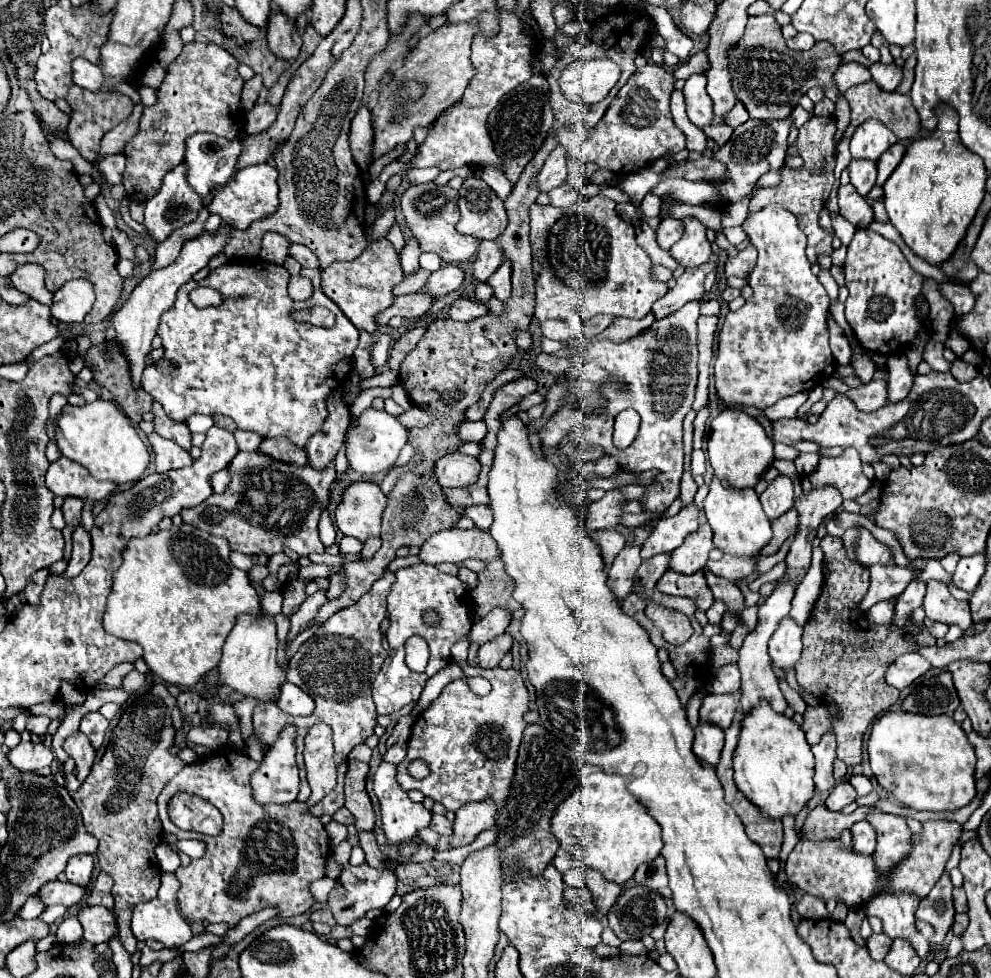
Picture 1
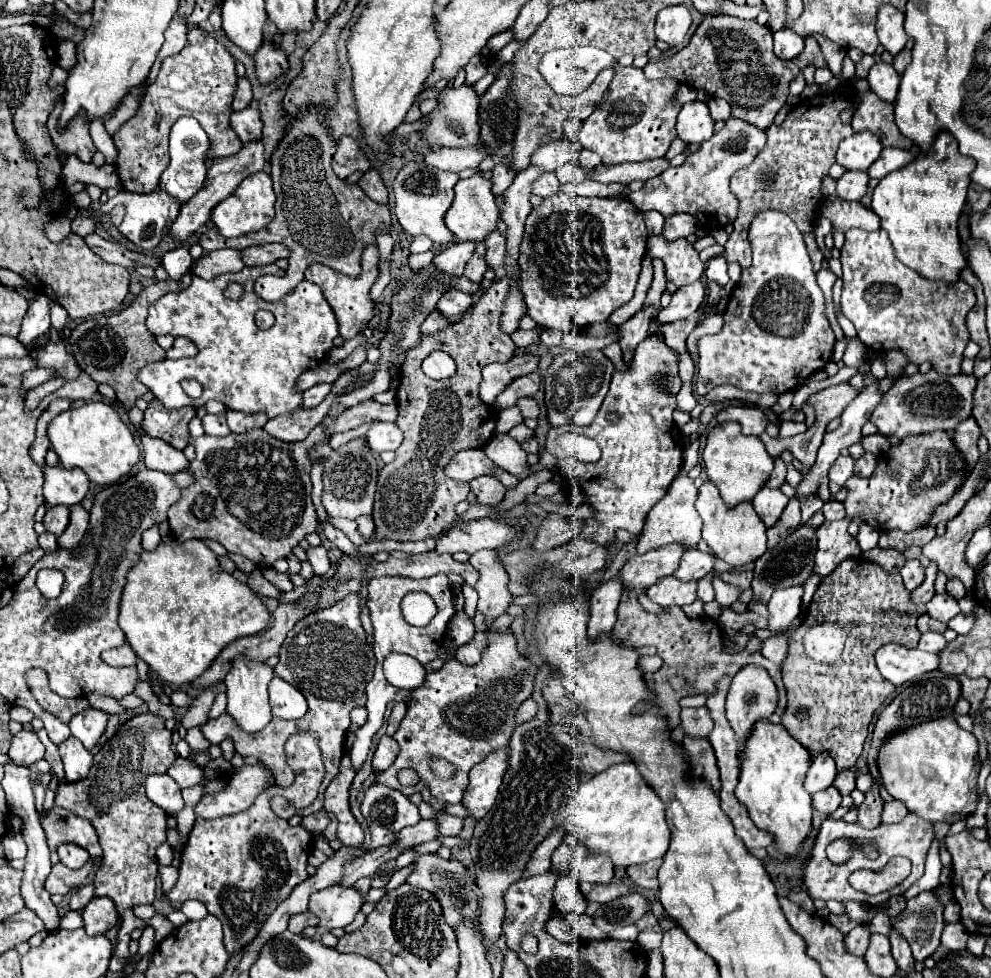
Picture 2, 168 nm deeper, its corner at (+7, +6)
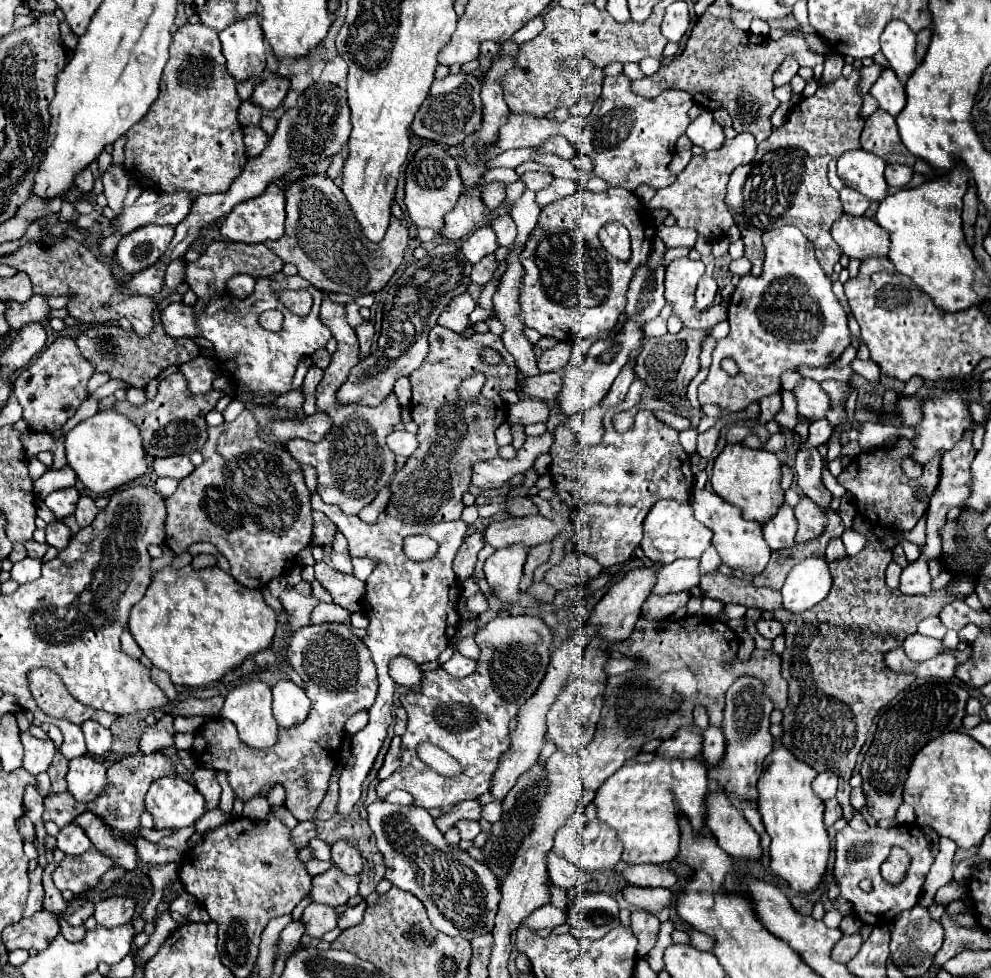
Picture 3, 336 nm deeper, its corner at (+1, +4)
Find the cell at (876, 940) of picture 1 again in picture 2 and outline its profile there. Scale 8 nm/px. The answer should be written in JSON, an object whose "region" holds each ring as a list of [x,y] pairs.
{"region":[[[858,926],[858,928],[850,930],[850,932],[844,936],[846,952],[850,952],[850,954],[854,954],[854,956],[864,956],[868,938],[870,938],[870,932],[868,932],[866,926]]]}

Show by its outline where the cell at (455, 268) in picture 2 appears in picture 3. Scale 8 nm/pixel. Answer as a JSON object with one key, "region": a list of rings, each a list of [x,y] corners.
{"region":[[[490,226],[476,230],[466,242],[462,242],[462,254],[466,256],[466,260],[470,264],[476,264],[486,254],[494,254],[496,248],[498,248],[496,234]]]}

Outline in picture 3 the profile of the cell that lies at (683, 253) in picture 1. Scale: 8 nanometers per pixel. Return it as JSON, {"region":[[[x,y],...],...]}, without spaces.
{"region":[[[684,256],[668,264],[664,280],[666,300],[674,304],[674,312],[680,316],[684,326],[696,330],[710,328],[720,320],[727,319],[727,308],[719,304],[711,306],[704,312],[694,310],[694,292],[702,274],[704,274],[704,264],[700,260],[694,262],[688,256]]]}

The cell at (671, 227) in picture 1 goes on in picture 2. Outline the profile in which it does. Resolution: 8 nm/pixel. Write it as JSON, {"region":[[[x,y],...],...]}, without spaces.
{"region":[[[676,214],[668,216],[664,224],[664,238],[666,240],[678,240],[678,238],[688,238],[690,234],[696,232],[696,220],[690,214]]]}

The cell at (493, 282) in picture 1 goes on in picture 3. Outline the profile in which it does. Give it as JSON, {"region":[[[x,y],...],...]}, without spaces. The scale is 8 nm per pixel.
{"region":[[[502,214],[500,218],[496,218],[496,220],[490,224],[490,228],[496,232],[500,246],[510,248],[510,246],[514,244],[514,240],[516,240],[516,224],[514,224],[514,220],[510,218],[510,214]]]}

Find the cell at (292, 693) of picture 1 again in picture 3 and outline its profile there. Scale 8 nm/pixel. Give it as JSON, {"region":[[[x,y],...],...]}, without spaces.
{"region":[[[280,680],[272,688],[272,694],[274,694],[272,712],[280,728],[304,722],[304,718],[310,712],[310,700],[298,684],[294,684],[292,680]]]}

